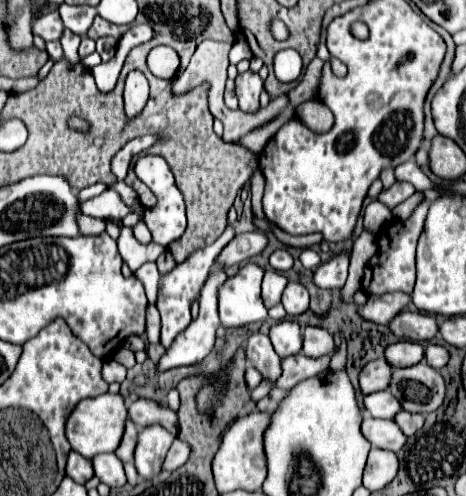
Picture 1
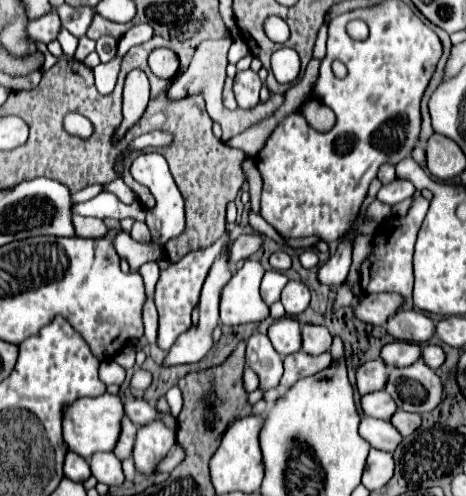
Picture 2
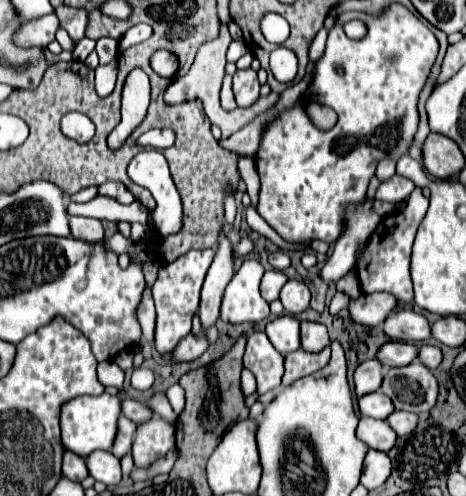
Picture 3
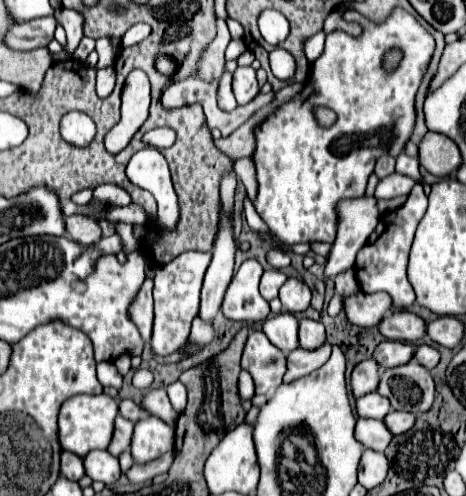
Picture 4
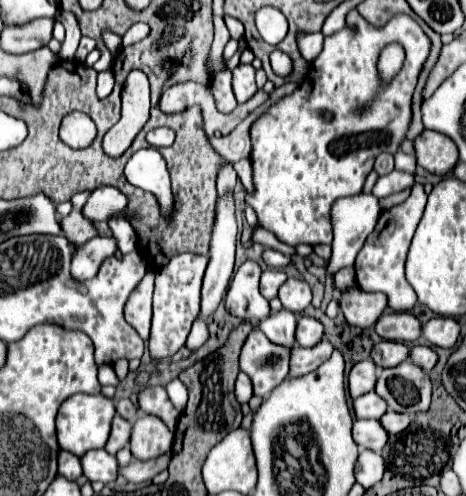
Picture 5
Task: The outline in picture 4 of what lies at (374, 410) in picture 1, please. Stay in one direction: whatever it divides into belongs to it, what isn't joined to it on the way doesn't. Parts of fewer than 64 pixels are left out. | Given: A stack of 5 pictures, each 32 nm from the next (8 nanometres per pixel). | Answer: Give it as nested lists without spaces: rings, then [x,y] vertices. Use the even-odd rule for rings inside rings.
[[[370,392],[370,394],[356,400],[356,410],[358,410],[360,418],[378,418],[378,420],[382,420],[392,410],[392,406],[378,392]]]

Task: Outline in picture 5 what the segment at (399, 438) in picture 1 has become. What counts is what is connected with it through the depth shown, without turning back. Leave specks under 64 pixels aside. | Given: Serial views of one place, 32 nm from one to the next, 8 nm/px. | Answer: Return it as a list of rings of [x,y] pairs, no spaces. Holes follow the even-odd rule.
[[[354,420],[352,436],[358,446],[374,452],[382,452],[382,448],[388,444],[388,432],[380,420]]]

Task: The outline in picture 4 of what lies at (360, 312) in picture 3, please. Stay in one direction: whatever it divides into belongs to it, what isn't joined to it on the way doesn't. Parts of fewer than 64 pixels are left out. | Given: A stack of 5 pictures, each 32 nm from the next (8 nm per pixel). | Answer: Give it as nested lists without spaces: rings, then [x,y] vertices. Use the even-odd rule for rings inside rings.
[[[358,292],[356,296],[348,296],[344,300],[344,310],[348,314],[348,320],[356,326],[378,326],[382,318],[392,310],[392,298],[386,292],[376,294],[364,294]]]

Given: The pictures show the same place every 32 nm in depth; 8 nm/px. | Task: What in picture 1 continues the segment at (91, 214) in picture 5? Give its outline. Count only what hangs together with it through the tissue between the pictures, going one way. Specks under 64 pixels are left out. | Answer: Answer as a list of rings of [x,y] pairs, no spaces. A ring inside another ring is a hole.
[[[118,180],[112,188],[122,196],[122,200],[124,200],[126,206],[134,206],[134,202],[136,202],[136,192],[134,192],[128,184],[124,184],[124,180]]]

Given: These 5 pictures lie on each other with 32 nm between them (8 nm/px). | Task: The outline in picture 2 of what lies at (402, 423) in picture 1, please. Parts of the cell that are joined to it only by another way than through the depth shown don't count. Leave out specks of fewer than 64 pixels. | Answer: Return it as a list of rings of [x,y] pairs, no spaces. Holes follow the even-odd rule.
[[[398,410],[398,412],[392,416],[392,424],[402,432],[402,436],[410,436],[410,434],[414,434],[414,432],[420,428],[422,416],[420,416],[420,414],[412,414],[412,412]]]

